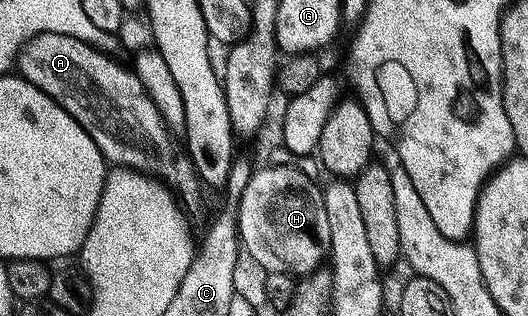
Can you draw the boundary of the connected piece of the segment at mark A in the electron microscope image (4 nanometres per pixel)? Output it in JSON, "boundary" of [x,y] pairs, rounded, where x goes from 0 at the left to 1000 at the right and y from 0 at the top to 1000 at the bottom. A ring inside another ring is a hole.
{"boundary":[[[81,108],[68,114],[40,161],[30,212],[38,250],[89,297],[89,310],[104,320],[121,354],[134,361],[134,373],[142,373],[142,386],[150,386],[150,399],[157,399],[157,411],[165,411],[208,522],[303,563],[331,601],[352,661],[369,655],[384,604],[371,525],[356,491],[335,494],[322,405],[258,228],[242,212],[237,218],[214,187],[222,184],[142,120],[127,120],[119,108]]]}

